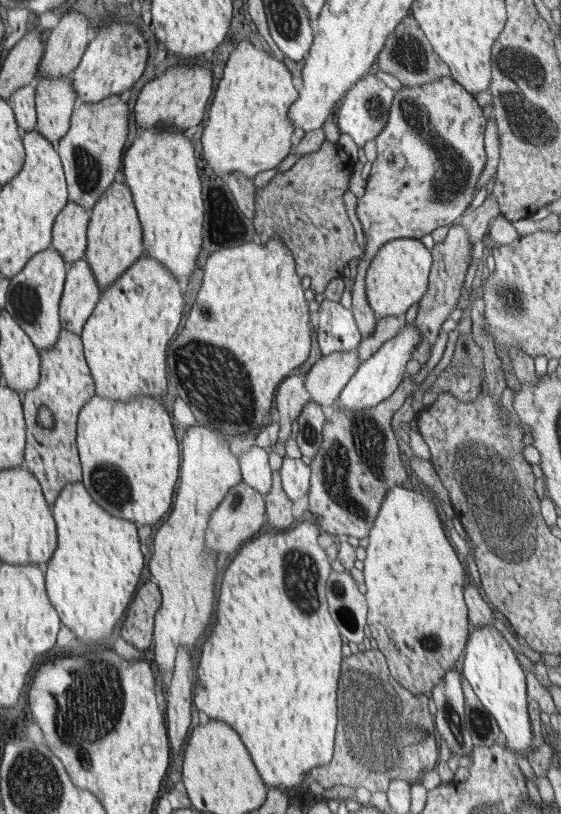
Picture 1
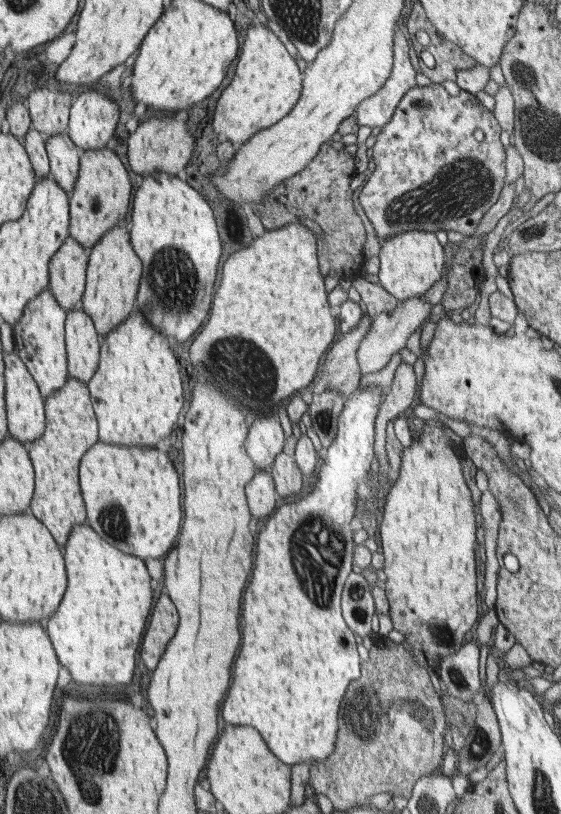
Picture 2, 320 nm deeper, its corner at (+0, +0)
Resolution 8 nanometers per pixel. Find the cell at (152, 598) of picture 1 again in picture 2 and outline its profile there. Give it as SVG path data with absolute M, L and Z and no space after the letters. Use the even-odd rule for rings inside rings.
M163 592L154 604L149 629L142 642L141 658L147 668L154 670L160 664L165 648L173 640L179 624L180 612L168 594Z

